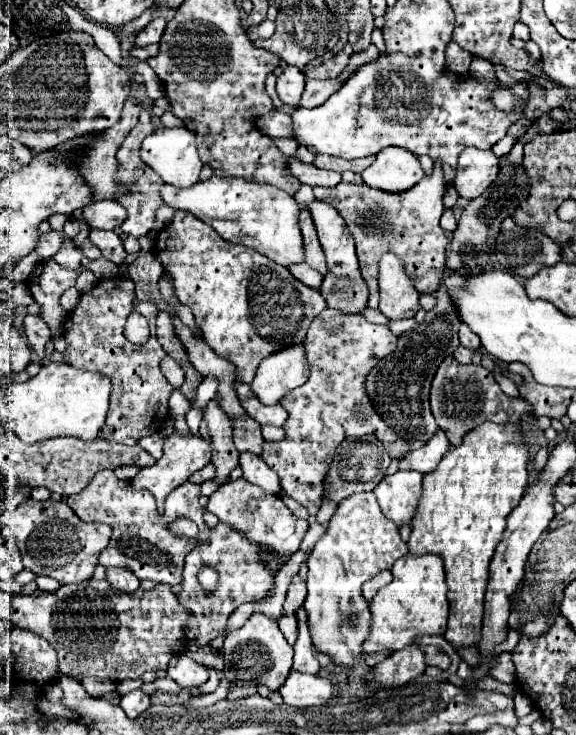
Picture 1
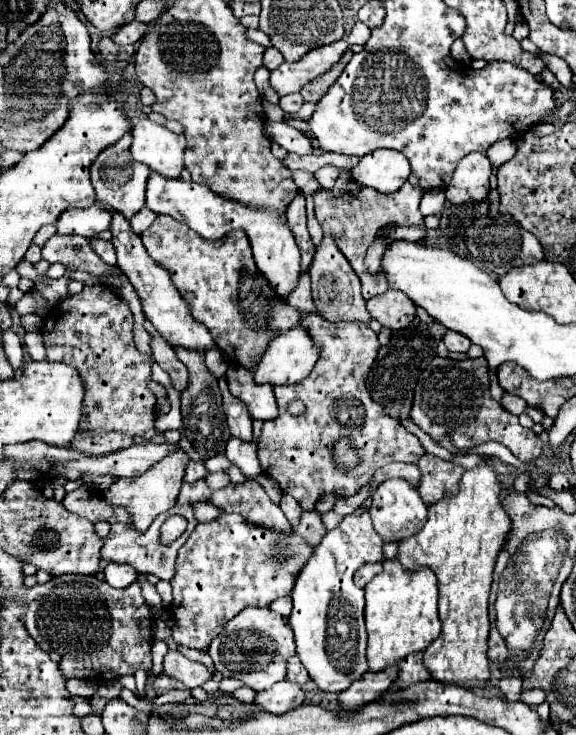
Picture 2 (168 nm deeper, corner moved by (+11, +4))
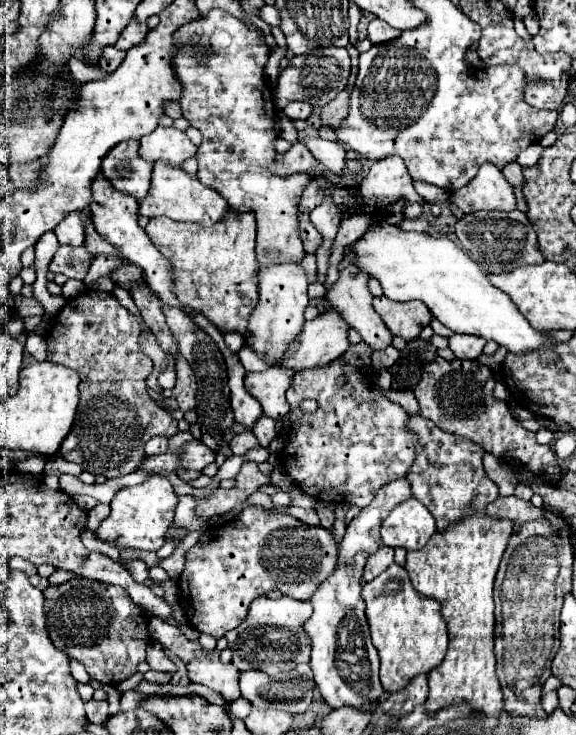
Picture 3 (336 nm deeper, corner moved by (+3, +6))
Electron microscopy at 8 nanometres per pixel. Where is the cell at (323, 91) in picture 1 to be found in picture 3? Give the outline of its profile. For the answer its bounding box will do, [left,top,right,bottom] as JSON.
[283,101,311,119]

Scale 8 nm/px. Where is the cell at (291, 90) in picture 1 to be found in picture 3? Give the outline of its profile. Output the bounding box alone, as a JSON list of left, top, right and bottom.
[275,47,349,109]

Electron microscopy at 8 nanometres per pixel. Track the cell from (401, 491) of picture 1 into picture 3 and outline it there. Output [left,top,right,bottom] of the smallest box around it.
[381,499,435,551]

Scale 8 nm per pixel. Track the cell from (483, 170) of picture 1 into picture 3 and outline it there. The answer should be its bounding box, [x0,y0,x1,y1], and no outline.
[453,165,515,211]

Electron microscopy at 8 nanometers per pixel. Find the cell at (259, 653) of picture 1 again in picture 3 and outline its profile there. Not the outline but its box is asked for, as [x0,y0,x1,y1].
[225,595,313,675]

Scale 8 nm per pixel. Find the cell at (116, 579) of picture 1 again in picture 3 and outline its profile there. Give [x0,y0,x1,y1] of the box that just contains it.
[123,561,149,583]

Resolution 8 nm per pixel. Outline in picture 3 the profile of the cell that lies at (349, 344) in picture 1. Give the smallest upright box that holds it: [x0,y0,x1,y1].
[279,343,415,507]

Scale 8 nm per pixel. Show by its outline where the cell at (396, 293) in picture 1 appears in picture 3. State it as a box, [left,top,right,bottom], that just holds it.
[373,297,433,341]

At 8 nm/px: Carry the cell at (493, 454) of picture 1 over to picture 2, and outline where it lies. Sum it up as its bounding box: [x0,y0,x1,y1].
[397,459,511,687]

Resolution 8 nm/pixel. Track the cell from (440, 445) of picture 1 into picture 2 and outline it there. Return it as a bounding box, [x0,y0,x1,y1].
[373,463,421,487]

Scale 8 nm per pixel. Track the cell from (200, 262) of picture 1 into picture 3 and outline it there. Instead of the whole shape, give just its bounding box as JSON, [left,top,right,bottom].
[145,209,257,335]

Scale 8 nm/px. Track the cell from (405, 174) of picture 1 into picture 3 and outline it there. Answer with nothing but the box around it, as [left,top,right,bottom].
[359,157,421,207]

